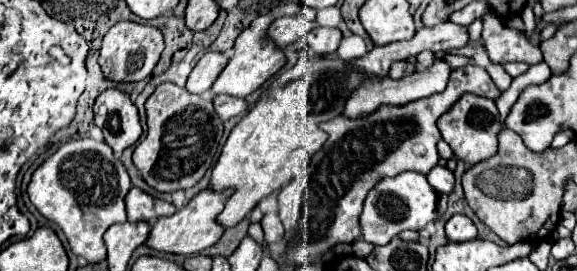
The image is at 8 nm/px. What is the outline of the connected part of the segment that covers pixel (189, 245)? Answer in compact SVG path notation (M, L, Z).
M204 188L176 214L172 214L168 218L158 218L152 232L150 232L150 238L146 240L146 244L154 250L170 252L170 254L198 254L198 252L206 250L208 246L216 244L226 230L218 222L218 212L224 210L226 198L230 194L232 194L232 188L224 188L220 192L216 192L212 188Z

